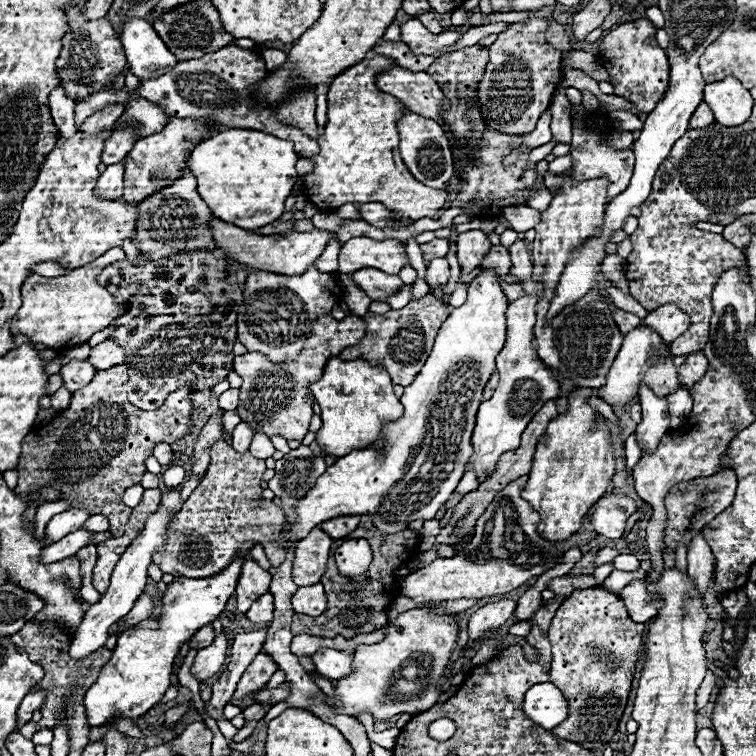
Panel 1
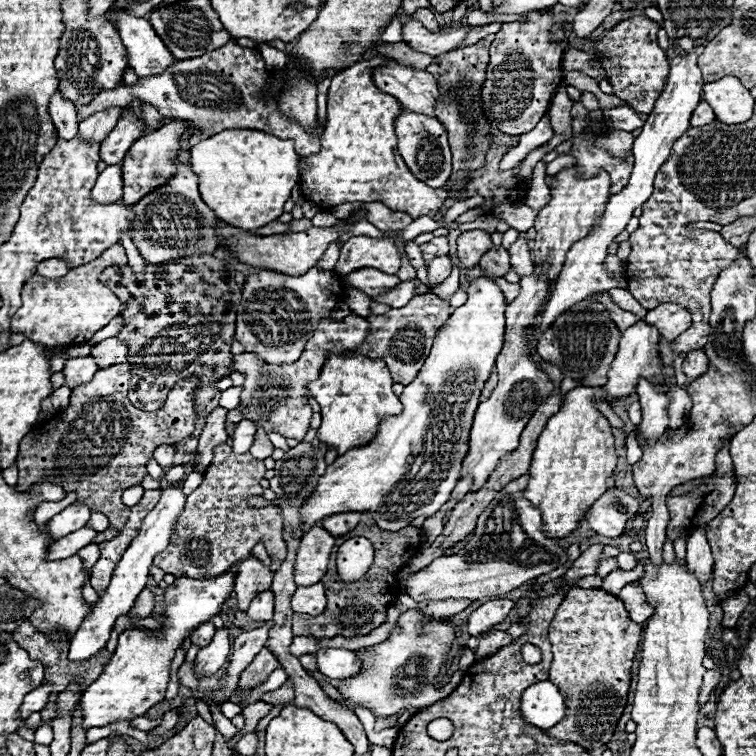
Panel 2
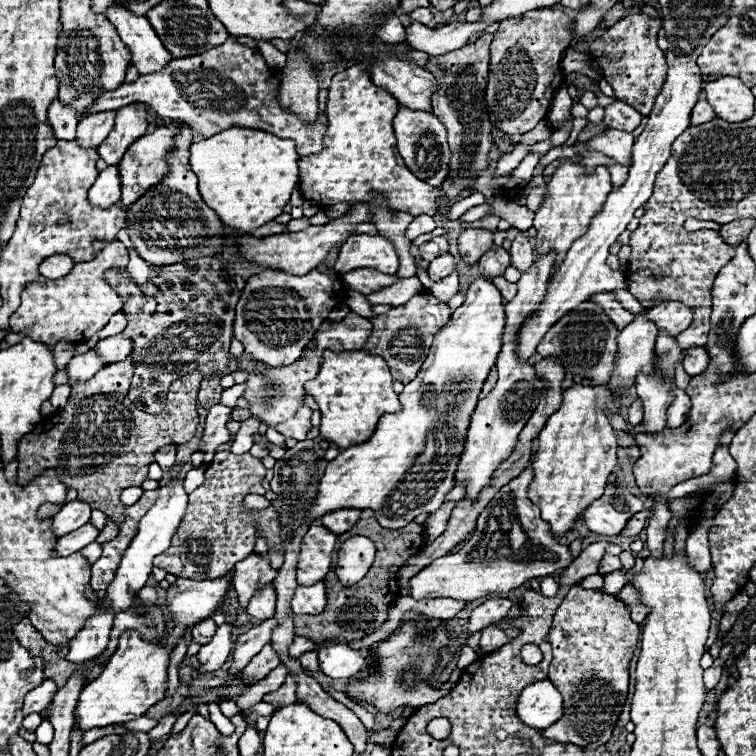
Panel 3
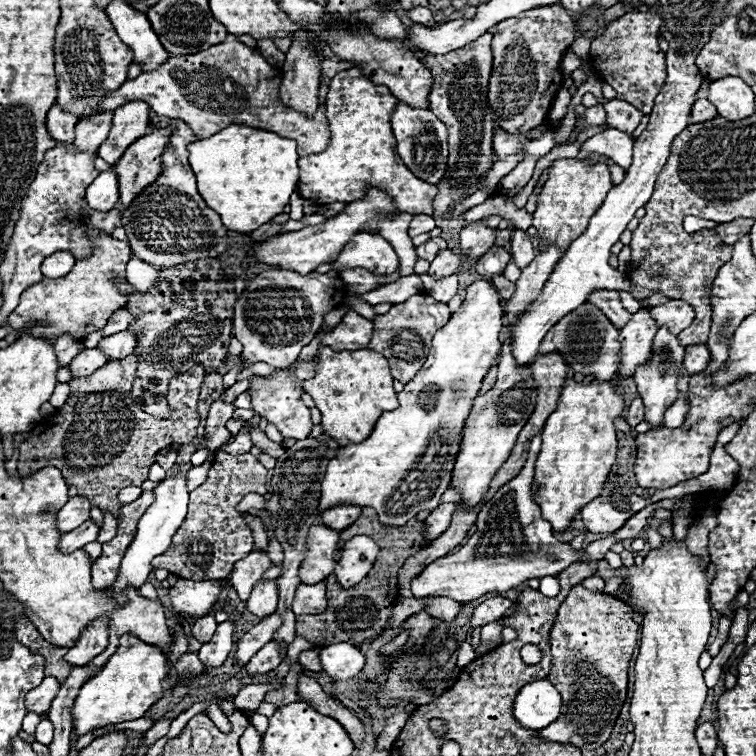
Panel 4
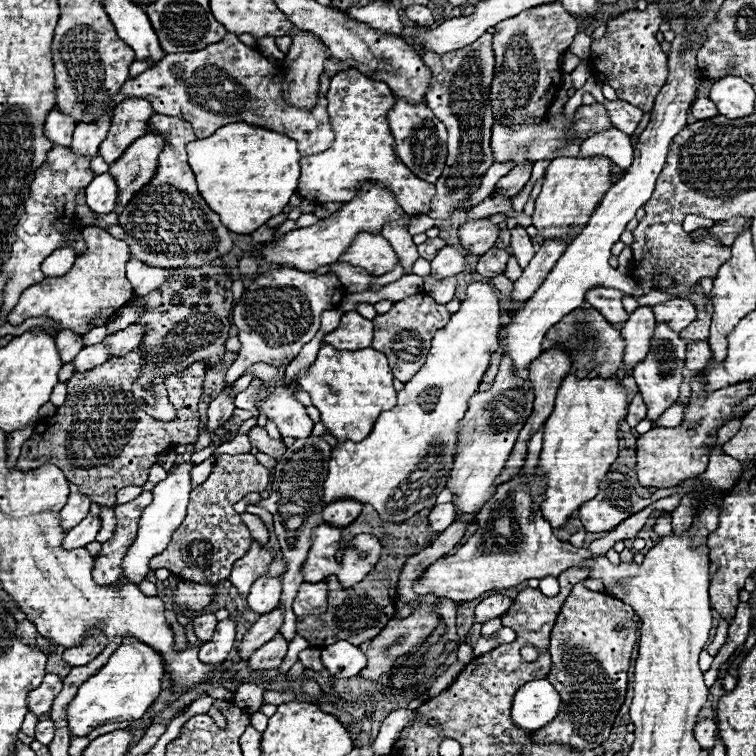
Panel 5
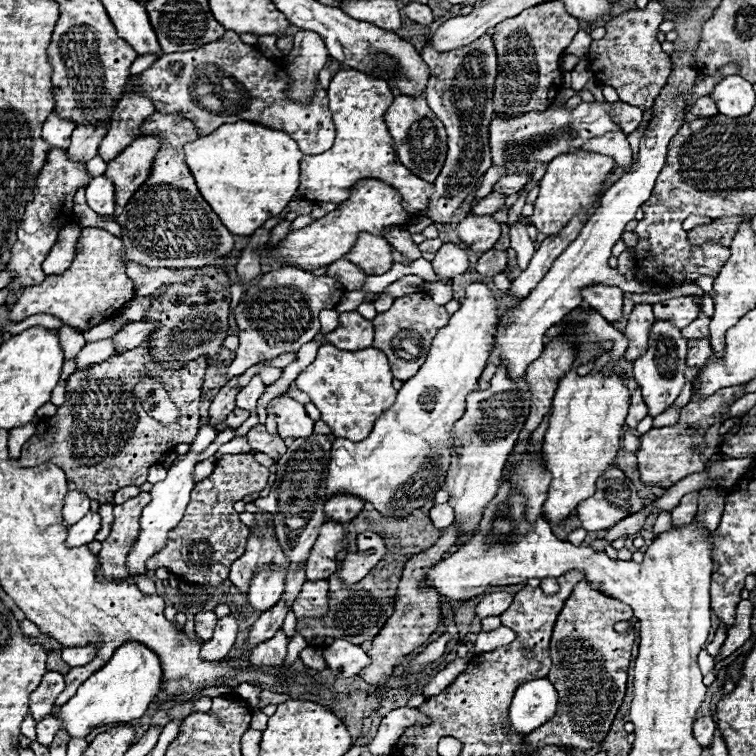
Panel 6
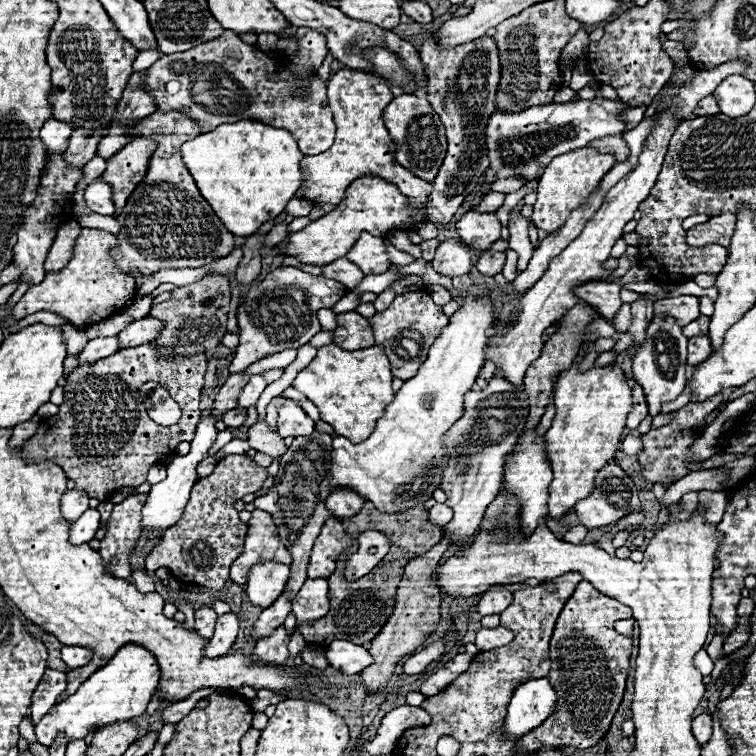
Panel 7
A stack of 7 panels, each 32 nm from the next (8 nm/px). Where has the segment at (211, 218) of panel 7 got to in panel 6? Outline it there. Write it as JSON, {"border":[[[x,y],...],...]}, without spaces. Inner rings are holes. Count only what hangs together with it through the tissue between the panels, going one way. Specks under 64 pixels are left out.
{"border":[[[156,112],[142,124],[142,134],[160,136],[164,140],[162,140],[162,148],[156,154],[150,178],[146,180],[146,184],[142,184],[142,188],[134,192],[130,202],[124,206],[124,212],[116,218],[118,224],[122,226],[122,240],[126,246],[126,264],[138,262],[146,268],[200,268],[200,264],[210,264],[214,262],[214,258],[226,256],[234,248],[232,234],[220,222],[220,218],[212,212],[212,208],[208,208],[206,200],[200,196],[196,188],[196,180],[190,168],[186,166],[186,158],[184,158],[184,144],[198,138],[194,124],[176,114]]]}

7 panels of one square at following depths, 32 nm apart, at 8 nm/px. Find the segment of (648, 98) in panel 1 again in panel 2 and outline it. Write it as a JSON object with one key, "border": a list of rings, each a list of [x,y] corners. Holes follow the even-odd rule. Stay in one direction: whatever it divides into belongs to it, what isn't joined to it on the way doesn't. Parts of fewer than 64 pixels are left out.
{"border":[[[634,16],[616,24],[612,30],[606,30],[596,48],[596,58],[606,70],[608,82],[614,86],[614,94],[628,102],[636,112],[648,114],[654,108],[654,102],[660,98],[660,92],[668,78],[668,60],[664,50],[656,42],[656,32],[660,26],[646,16]]]}

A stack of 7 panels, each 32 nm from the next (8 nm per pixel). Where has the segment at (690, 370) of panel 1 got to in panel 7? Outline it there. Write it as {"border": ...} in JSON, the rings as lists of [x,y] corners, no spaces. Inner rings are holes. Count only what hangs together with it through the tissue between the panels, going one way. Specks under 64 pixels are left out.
{"border":[[[696,336],[688,340],[688,364],[690,366],[698,366],[706,360],[706,356],[710,356],[714,350],[710,346],[708,336]]]}

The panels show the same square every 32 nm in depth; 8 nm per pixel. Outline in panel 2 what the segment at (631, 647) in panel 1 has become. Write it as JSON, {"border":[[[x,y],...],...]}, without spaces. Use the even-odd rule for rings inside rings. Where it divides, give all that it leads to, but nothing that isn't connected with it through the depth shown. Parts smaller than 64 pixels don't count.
{"border":[[[572,588],[566,594],[560,608],[556,610],[552,622],[554,626],[550,626],[550,634],[548,634],[548,640],[554,650],[554,660],[550,666],[550,682],[556,684],[562,696],[566,698],[566,718],[554,728],[550,728],[548,734],[554,736],[556,740],[580,744],[586,750],[600,748],[610,742],[616,724],[624,712],[630,680],[632,680],[632,662],[642,642],[644,624],[632,622],[628,610],[624,608],[624,602],[602,588],[590,588],[590,590]]]}

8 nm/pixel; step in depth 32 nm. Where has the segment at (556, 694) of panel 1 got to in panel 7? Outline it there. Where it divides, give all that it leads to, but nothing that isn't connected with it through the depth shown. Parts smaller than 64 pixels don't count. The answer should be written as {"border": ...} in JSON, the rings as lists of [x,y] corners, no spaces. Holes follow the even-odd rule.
{"border":[[[536,678],[514,690],[504,720],[504,736],[524,736],[544,724],[556,706],[556,692],[548,678]]]}

